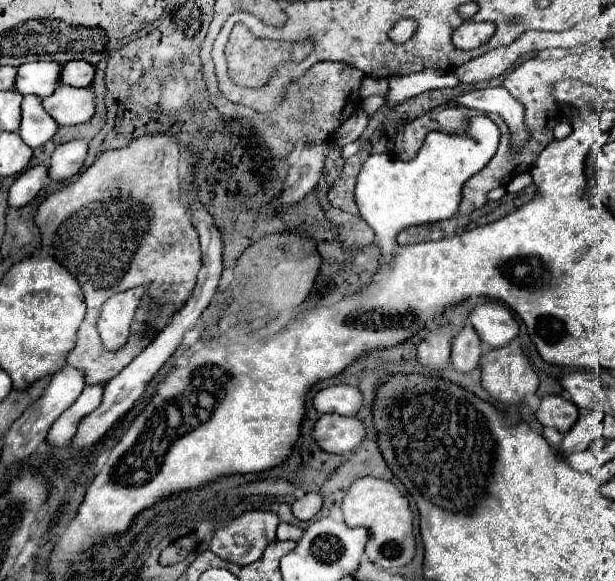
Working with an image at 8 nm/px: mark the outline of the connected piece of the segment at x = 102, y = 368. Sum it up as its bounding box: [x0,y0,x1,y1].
[36,134,200,384]

